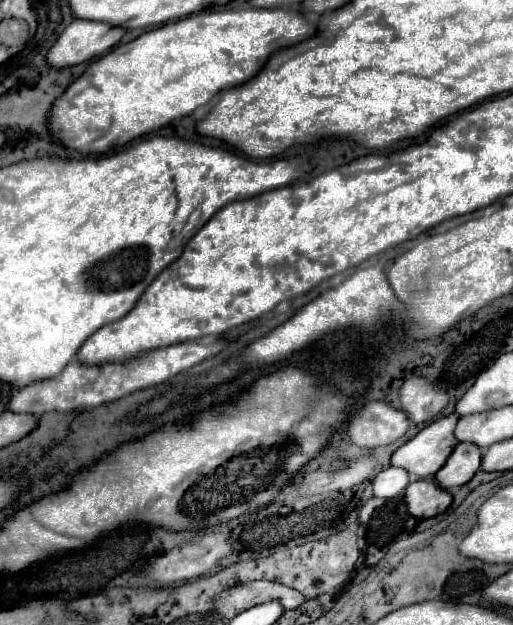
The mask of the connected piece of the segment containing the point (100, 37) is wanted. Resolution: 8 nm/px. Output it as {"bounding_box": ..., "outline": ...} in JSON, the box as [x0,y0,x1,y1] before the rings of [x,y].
{"bounding_box":[46,19,122,69],"outline":[[[74,19],[46,53],[46,63],[54,69],[72,67],[106,53],[122,39],[122,27]]]}

